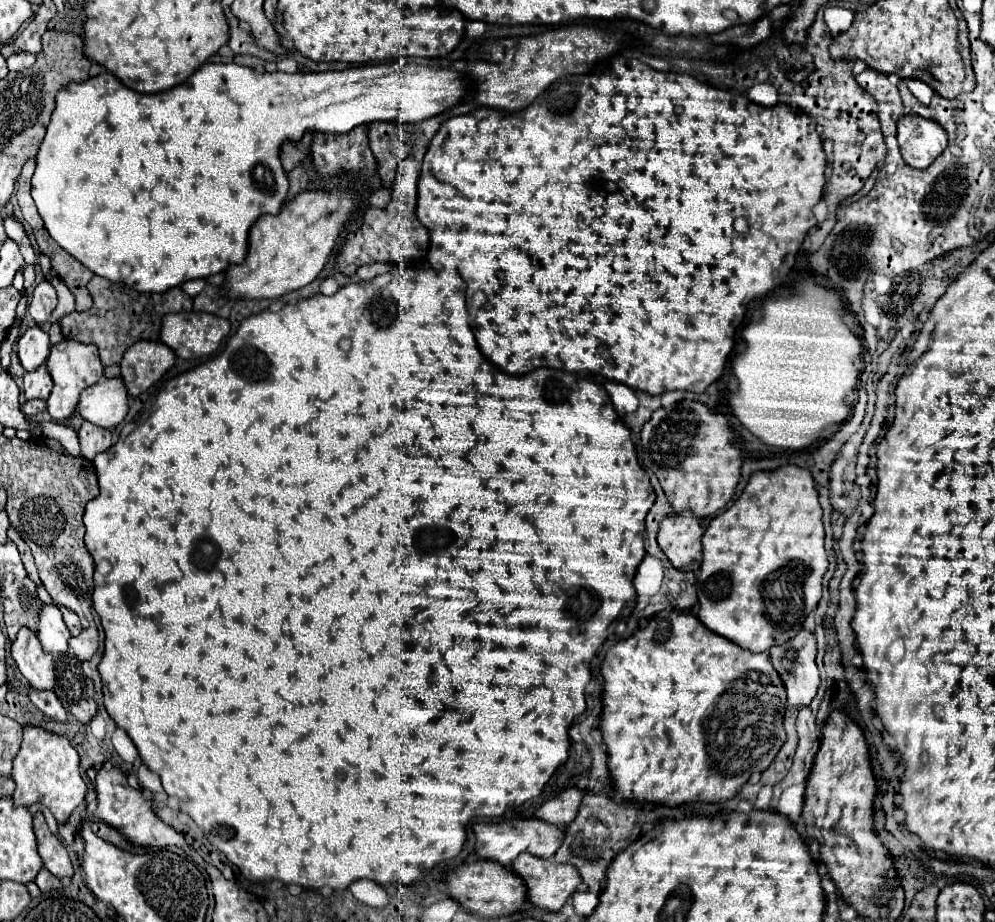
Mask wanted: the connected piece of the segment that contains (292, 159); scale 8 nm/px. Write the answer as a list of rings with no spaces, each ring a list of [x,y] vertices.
[[[305,133],[301,137],[301,141],[285,141],[281,145],[281,163],[285,171],[291,171],[293,167],[297,167],[301,163],[303,157],[309,155],[309,145],[311,145],[313,133]]]

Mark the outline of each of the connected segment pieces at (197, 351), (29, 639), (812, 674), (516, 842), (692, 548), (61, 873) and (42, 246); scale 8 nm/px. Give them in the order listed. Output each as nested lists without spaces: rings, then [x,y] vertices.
[[[169,313],[161,319],[161,343],[171,347],[173,353],[181,359],[195,359],[203,355],[211,355],[219,349],[221,341],[229,333],[229,321],[219,319],[211,313]]]
[[[27,627],[19,629],[15,641],[11,643],[11,657],[31,687],[39,691],[53,689],[55,683],[53,659],[49,653],[43,651],[37,635],[31,629]]]
[[[807,631],[797,633],[789,643],[769,649],[769,659],[785,685],[787,707],[807,707],[819,689],[815,635]]]
[[[519,819],[519,821],[501,821],[501,823],[477,821],[473,823],[471,829],[475,833],[475,855],[479,859],[491,859],[503,867],[523,851],[541,859],[551,859],[553,851],[561,847],[561,835],[563,835],[563,829],[539,819]]]
[[[669,515],[661,521],[657,545],[677,571],[697,571],[701,567],[703,523],[693,515]]]
[[[43,813],[33,815],[33,829],[37,837],[37,851],[43,859],[43,867],[49,869],[55,877],[73,877],[73,867],[67,849],[61,845],[61,841],[49,831]]]
[[[27,223],[37,239],[39,251],[51,259],[51,269],[55,275],[69,287],[69,291],[75,295],[75,311],[89,311],[91,309],[91,295],[87,291],[87,283],[93,277],[93,273],[81,265],[73,255],[69,255],[65,249],[61,249],[45,231],[43,223]]]

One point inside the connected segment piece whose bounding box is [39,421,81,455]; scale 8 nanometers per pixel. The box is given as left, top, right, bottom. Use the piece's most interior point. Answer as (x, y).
(63, 433)

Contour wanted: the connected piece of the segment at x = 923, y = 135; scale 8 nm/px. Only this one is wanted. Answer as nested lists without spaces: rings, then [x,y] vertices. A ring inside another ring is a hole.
[[[915,113],[897,121],[897,141],[907,165],[927,169],[947,147],[947,133],[941,125]]]

